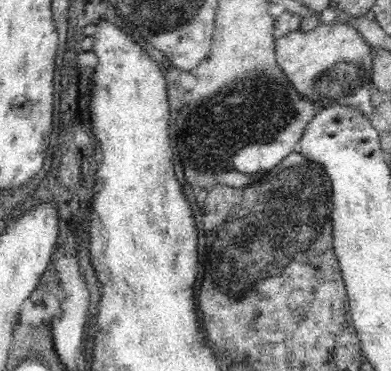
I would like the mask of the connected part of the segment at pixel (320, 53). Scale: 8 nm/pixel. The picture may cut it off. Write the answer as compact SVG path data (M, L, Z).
M343 20L323 24L311 31L295 31L279 36L275 51L276 63L295 86L295 90L311 102L343 100L348 106L358 106L363 116L369 118L373 112L370 94L373 83L373 47Z

